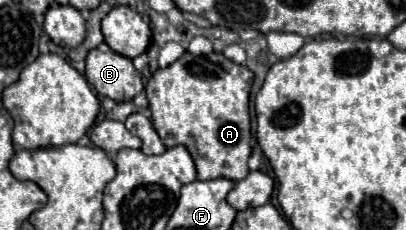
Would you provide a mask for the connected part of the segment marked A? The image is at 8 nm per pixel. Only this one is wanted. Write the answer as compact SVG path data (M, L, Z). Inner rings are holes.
M185 52L177 62L167 68L159 68L145 86L151 110L151 122L161 136L161 142L171 148L183 144L195 160L197 178L213 180L213 178L229 178L243 180L249 174L247 160L251 156L251 118L249 118L249 92L251 92L253 72L225 58L221 52L211 52L203 56L193 56Z

